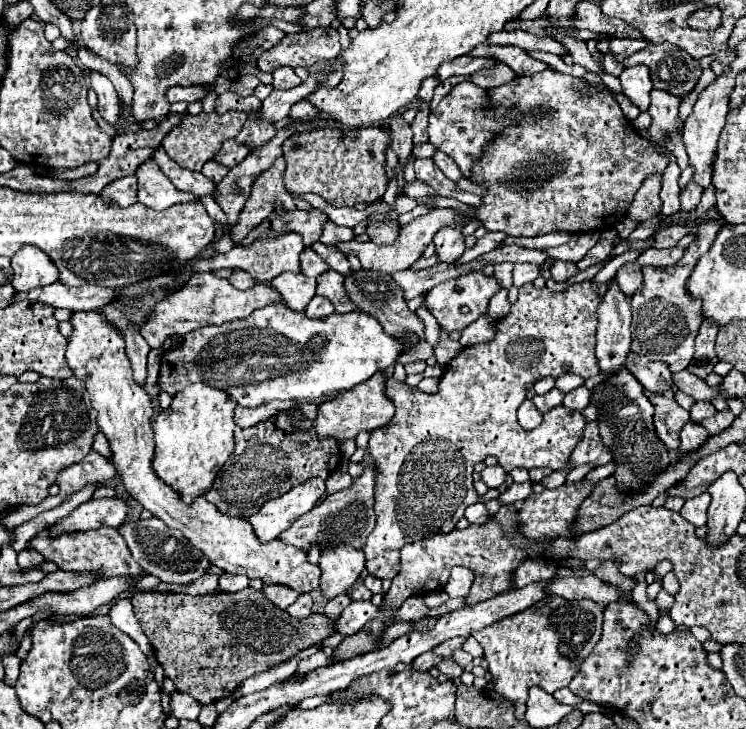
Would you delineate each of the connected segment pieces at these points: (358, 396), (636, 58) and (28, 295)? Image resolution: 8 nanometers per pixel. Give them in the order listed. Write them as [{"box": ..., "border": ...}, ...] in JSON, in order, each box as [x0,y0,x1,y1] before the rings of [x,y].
[{"box":[314,372,394,442],"border":[[[376,372],[368,382],[362,382],[360,386],[354,386],[352,390],[340,392],[334,398],[320,402],[318,416],[314,420],[314,428],[316,428],[318,436],[322,436],[322,438],[332,436],[338,442],[344,442],[344,440],[356,438],[360,430],[376,430],[378,426],[384,426],[386,422],[390,422],[392,416],[394,416],[394,404],[386,396],[384,376],[382,376],[382,372]]]},{"box":[622,42,702,98],"border":[[[670,42],[648,44],[644,50],[622,60],[624,68],[636,64],[644,64],[650,68],[650,78],[656,90],[664,90],[678,98],[688,96],[702,76],[700,64],[692,62],[692,58],[684,54],[684,50],[672,46]]]},{"box":[14,282,116,310],"border":[[[60,282],[40,286],[30,292],[16,292],[14,300],[32,300],[32,302],[44,302],[54,308],[66,308],[66,310],[90,310],[90,308],[102,308],[110,300],[114,300],[116,290],[114,288],[98,288],[98,286],[82,286],[82,288],[70,288]]]}]

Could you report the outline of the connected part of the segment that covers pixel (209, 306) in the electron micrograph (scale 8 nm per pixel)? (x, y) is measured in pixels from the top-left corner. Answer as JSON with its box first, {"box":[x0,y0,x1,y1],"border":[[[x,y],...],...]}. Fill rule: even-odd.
{"box":[142,272,280,348],"border":[[[210,272],[194,274],[180,290],[172,292],[168,298],[164,298],[154,306],[154,310],[146,316],[146,322],[142,326],[142,336],[150,344],[150,348],[162,348],[168,336],[184,336],[200,326],[224,324],[238,318],[246,318],[254,310],[264,308],[272,302],[280,304],[280,298],[272,294],[268,284],[256,284],[248,290],[236,290],[232,284],[228,284],[228,280],[218,278]]]}

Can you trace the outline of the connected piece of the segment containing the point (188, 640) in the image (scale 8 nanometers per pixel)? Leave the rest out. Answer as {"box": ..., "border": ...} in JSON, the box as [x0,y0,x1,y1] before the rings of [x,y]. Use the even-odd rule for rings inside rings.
{"box":[130,588,334,706],"border":[[[244,588],[236,594],[218,592],[212,596],[188,596],[188,594],[158,594],[158,592],[144,592],[134,594],[130,598],[136,618],[148,636],[156,660],[164,668],[164,676],[176,684],[178,692],[190,694],[202,706],[218,702],[234,694],[234,690],[250,676],[266,672],[282,662],[288,662],[304,648],[322,642],[330,634],[334,634],[334,626],[328,622],[324,614],[310,614],[304,622],[292,618],[286,610],[280,610],[264,598],[262,590]]]}

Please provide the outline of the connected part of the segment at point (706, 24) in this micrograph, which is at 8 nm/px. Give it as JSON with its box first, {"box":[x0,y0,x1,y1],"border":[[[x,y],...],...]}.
{"box":[688,8,720,30],"border":[[[716,8],[698,10],[688,18],[688,24],[694,26],[694,30],[716,30],[720,26],[720,12]]]}

